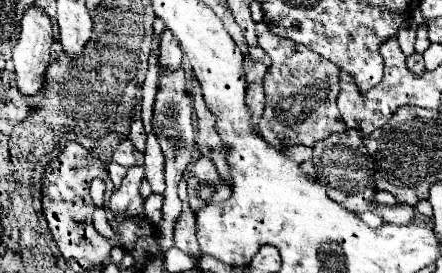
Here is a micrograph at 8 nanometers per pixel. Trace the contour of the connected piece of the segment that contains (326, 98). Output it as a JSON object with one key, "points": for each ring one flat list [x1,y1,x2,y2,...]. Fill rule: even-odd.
{"points":[[274,34,258,36,258,44,272,58,272,66,264,76,266,108,258,124,258,130,268,144,274,148,290,148,302,140,304,146,314,146,328,134,346,130,336,108,338,68,330,60,312,52,304,44],[298,124,302,126,302,134,298,134]]}

